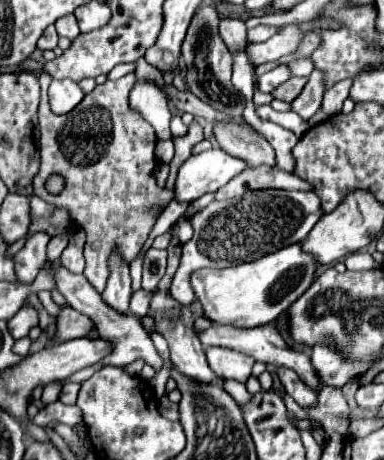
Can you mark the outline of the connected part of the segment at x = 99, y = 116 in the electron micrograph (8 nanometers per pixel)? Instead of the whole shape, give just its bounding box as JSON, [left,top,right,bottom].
[34,74,174,292]

